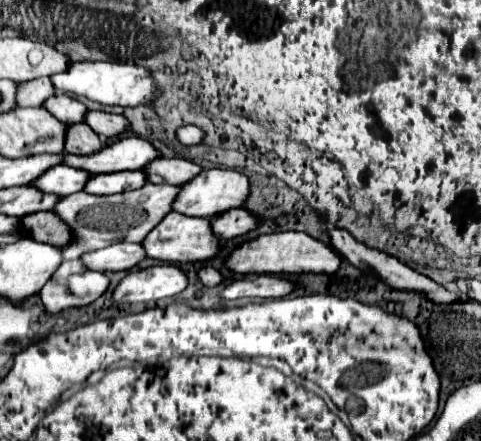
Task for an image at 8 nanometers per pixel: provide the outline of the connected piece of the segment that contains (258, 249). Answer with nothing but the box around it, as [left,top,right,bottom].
[226,233,342,275]

